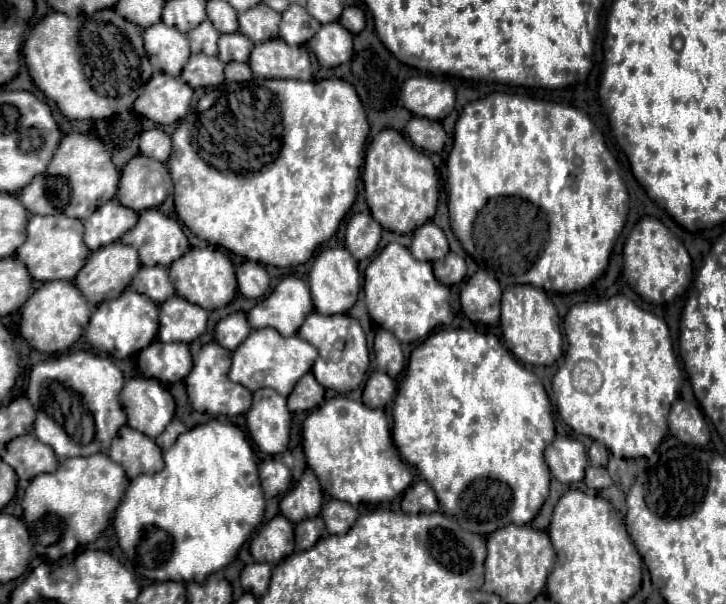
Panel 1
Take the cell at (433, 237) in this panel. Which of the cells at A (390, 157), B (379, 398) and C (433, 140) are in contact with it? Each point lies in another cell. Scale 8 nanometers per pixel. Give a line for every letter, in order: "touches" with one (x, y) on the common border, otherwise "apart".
A: touches (421, 225)
B: apart
C: apart

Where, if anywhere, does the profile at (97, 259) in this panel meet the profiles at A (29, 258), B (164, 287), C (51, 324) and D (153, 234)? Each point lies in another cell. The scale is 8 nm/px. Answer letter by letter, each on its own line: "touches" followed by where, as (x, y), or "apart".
A: touches (81, 266)
B: touches (134, 275)
C: touches (82, 294)
D: touches (132, 247)

